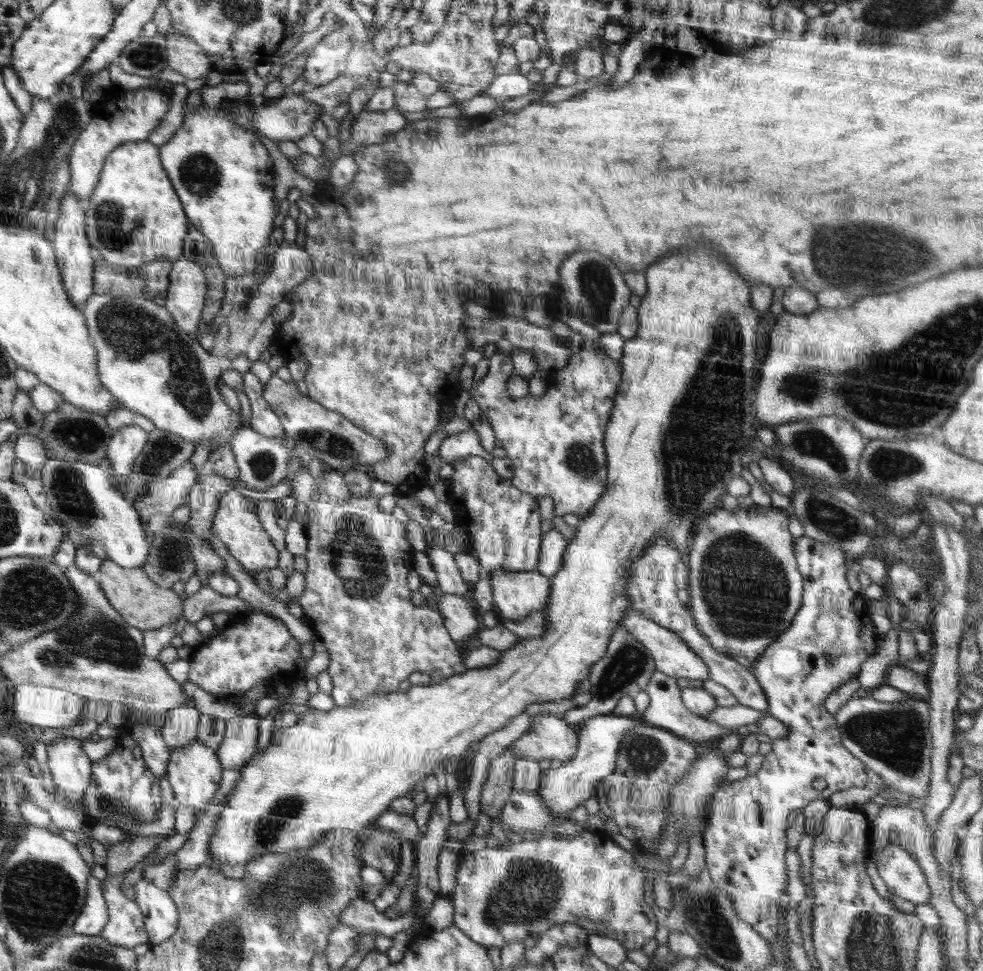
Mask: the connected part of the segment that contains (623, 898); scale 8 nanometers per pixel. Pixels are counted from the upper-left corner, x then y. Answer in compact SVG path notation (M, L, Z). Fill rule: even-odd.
M587 827L575 836L560 835L558 839L555 839L552 834L547 833L543 834L543 837L536 841L502 842L502 844L499 844L499 847L495 847L494 849L486 848L461 855L459 868L455 872L455 891L449 896L455 908L453 924L466 934L472 942L485 947L496 946L499 949L508 942L525 940L526 937L530 937L532 934L539 934L540 938L543 932L546 932L546 930L553 926L574 923L587 930L588 934L606 935L614 938L614 940L618 940L618 942L624 945L627 951L638 950L642 949L644 944L648 944L652 938L655 938L654 934L657 932L654 909L644 901L644 879L645 874L642 873L642 868L635 862L634 851L622 849L609 834L607 836L600 836L599 832L592 831Z

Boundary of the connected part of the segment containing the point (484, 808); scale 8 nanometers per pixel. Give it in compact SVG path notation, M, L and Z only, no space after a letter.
M508 748L503 754L491 760L488 780L482 787L480 797L481 813L486 816L500 814L513 789L512 775L516 761L513 750Z

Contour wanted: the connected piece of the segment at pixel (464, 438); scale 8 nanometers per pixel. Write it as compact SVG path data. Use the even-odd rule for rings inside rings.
M474 426L470 431L462 431L445 437L438 452L442 462L451 465L457 461L457 458L466 458L470 455L488 458L488 451L480 445L480 436L476 433Z

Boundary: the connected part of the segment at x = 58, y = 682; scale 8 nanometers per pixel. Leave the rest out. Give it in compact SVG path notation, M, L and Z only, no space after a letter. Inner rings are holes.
M67 568L66 576L69 576L69 583L77 598L80 598L81 608L69 618L70 624L64 629L50 630L6 653L1 660L1 671L5 680L16 685L32 683L64 689L82 695L92 702L97 700L105 700L108 703L124 702L128 706L126 716L131 716L134 710L140 724L145 721L142 715L154 716L156 713L167 713L173 708L195 706L195 703L186 704L190 699L182 693L182 683L176 682L157 659L146 656L144 632L125 622L121 613L106 598L105 591L101 589L97 579L84 574L78 568Z

